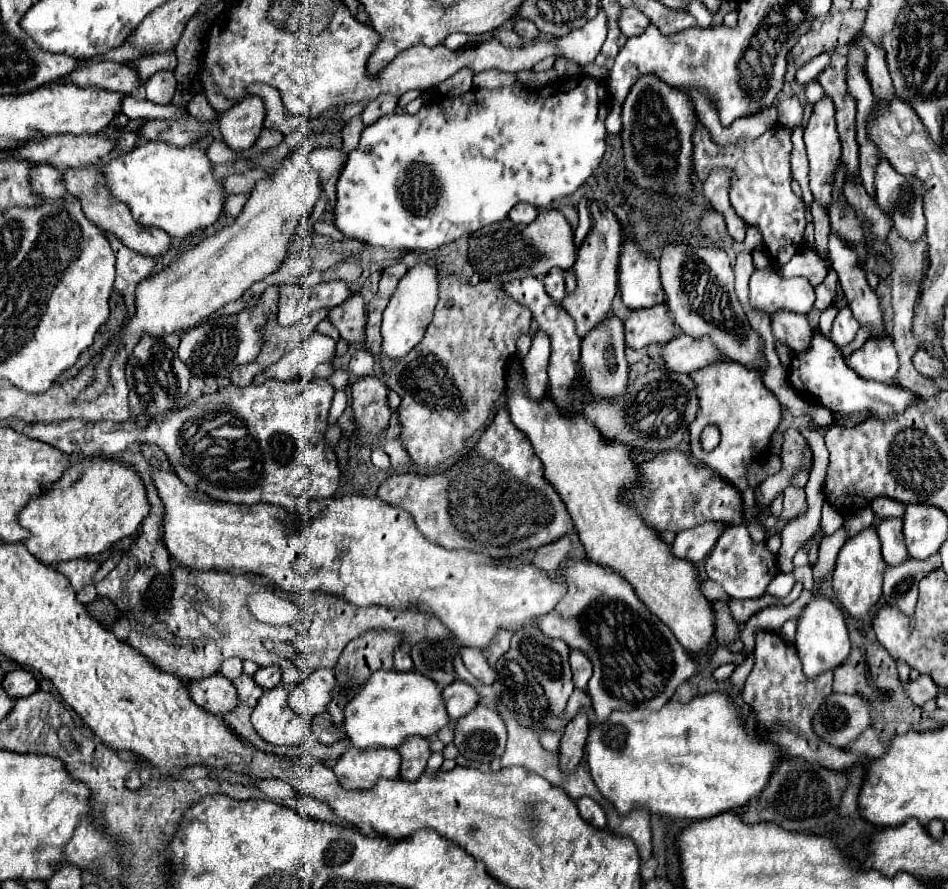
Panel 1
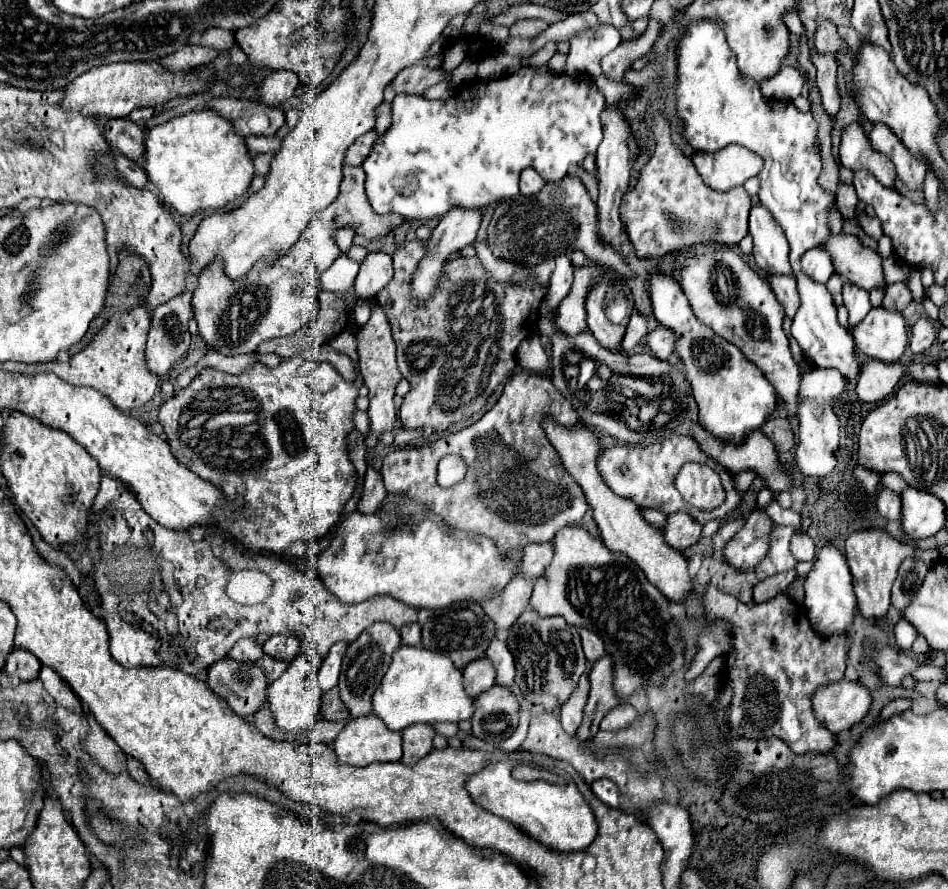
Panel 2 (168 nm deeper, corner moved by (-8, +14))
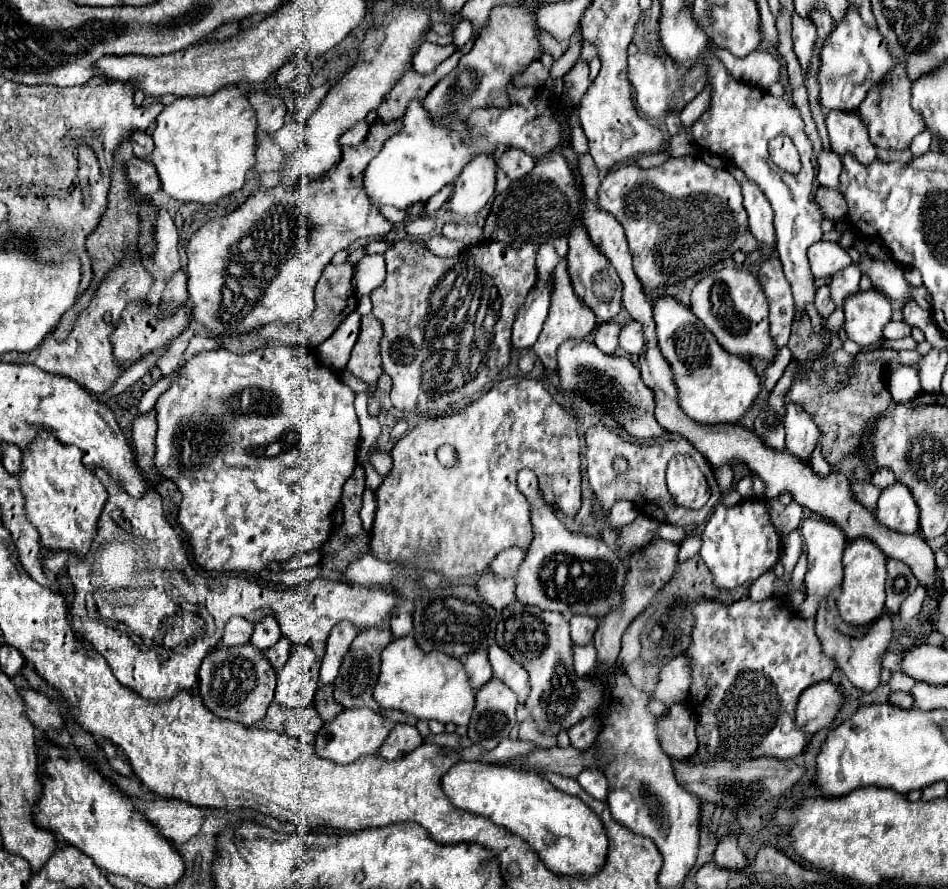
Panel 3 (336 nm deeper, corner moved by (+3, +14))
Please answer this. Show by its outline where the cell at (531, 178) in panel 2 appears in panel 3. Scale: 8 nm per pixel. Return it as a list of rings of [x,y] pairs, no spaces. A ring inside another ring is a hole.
[[[507,148],[499,160],[497,160],[499,170],[503,170],[511,180],[519,180],[523,178],[527,172],[531,172],[531,168],[535,166],[535,158],[529,156],[527,152],[519,150],[519,148]]]

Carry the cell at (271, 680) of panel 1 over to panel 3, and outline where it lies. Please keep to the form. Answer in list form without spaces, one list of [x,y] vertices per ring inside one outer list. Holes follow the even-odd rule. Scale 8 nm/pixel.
[[[265,616],[253,626],[251,644],[255,644],[259,650],[267,650],[279,640],[279,636],[281,636],[281,630],[277,620],[273,616]]]

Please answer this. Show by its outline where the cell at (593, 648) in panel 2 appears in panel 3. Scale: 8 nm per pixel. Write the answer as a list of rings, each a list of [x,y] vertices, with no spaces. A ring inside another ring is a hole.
[[[573,614],[571,616],[571,640],[579,646],[589,644],[593,640],[597,624],[599,624],[597,618],[591,618],[587,614]]]

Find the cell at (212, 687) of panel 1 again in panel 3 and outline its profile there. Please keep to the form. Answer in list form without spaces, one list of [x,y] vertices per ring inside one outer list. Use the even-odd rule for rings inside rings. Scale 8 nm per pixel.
[[[253,644],[215,648],[203,658],[197,676],[199,676],[199,692],[205,706],[215,716],[235,720],[243,726],[253,726],[267,714],[277,684],[275,668],[265,658],[265,654],[257,650]]]

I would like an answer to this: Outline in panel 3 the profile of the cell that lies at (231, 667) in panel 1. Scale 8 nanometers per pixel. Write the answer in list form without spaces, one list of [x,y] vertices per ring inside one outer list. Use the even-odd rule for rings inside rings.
[[[233,616],[227,626],[225,626],[225,634],[223,634],[223,646],[239,646],[239,644],[247,644],[253,632],[253,624],[245,618]]]

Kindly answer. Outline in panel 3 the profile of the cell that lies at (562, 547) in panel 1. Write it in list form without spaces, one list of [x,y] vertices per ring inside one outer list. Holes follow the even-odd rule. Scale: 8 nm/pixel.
[[[511,548],[511,550],[503,550],[499,552],[491,564],[489,564],[489,572],[501,576],[501,578],[513,578],[515,572],[519,570],[519,562],[523,562],[525,552],[519,548]]]

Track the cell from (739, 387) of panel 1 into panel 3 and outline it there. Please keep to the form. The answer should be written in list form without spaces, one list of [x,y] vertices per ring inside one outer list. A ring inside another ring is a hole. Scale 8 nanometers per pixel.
[[[671,296],[659,298],[653,304],[653,318],[657,324],[657,344],[671,366],[683,412],[699,424],[737,422],[759,394],[759,376],[751,364],[723,350],[705,324],[687,306]]]

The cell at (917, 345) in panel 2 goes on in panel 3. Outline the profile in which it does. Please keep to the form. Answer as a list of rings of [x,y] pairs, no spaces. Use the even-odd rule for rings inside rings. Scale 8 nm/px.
[[[887,322],[885,328],[883,328],[883,338],[891,338],[891,340],[897,340],[897,338],[905,338],[911,334],[911,326],[905,324],[905,322]]]

